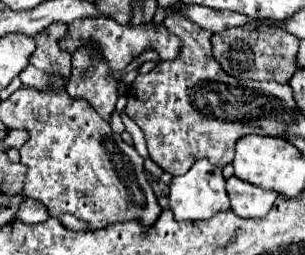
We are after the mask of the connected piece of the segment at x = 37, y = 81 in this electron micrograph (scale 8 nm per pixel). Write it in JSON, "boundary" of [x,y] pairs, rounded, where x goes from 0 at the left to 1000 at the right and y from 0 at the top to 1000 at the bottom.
{"boundary":[[[92,255],[92,263],[66,286],[66,310],[72,310],[72,325],[79,325],[79,333],[118,341],[118,349],[144,349],[144,341],[151,341],[151,325],[170,325],[177,341],[190,341],[190,333],[203,333],[203,325],[210,325],[210,318],[197,318],[197,310],[184,310],[184,302],[157,302],[144,278],[118,271],[111,255]]]}

